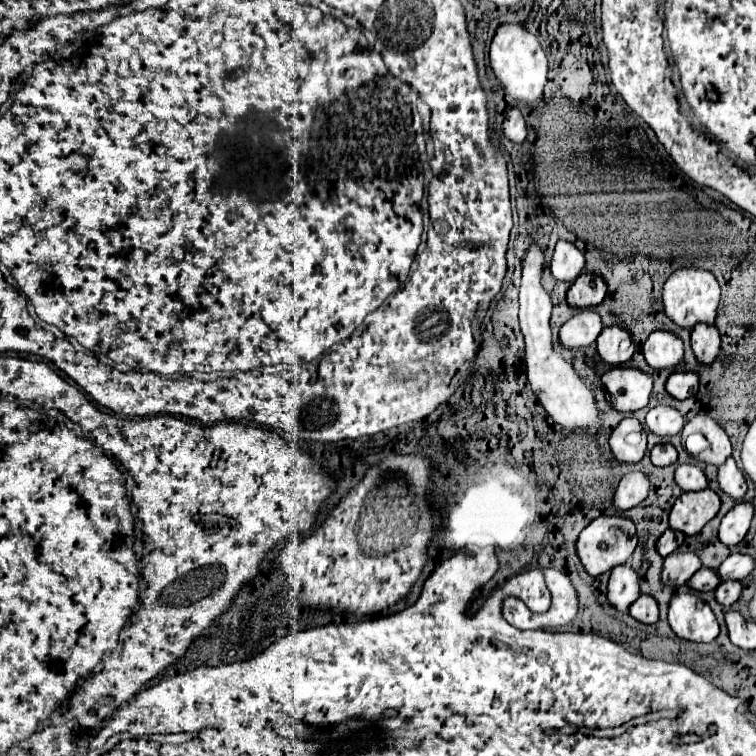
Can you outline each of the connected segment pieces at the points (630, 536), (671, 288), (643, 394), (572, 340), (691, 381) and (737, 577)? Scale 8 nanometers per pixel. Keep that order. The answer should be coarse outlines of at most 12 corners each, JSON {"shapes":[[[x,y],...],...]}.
{"shapes":[[[602,515],[578,537],[590,577],[626,563],[638,543],[630,519]],[[678,269],[664,283],[664,315],[692,331],[714,325],[720,285]],[[630,367],[602,375],[610,405],[620,413],[644,409],[650,375]],[[580,309],[558,333],[566,349],[588,347],[602,331],[594,309]],[[672,373],[666,391],[678,401],[698,391],[696,373]],[[732,553],[718,569],[722,581],[742,581],[754,569],[750,555]]]}

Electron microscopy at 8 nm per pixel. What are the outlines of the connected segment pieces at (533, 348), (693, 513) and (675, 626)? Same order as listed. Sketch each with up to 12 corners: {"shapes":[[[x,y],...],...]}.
{"shapes":[[[546,255],[522,261],[520,329],[532,391],[554,423],[598,429],[594,393],[550,343]],[[712,489],[682,493],[670,511],[670,529],[696,535],[716,517]],[[694,593],[672,597],[668,623],[686,641],[718,637],[712,609]]]}

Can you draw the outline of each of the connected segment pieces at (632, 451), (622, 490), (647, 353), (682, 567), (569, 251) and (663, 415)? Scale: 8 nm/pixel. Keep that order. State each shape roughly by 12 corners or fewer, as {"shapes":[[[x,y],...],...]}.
{"shapes":[[[636,417],[612,431],[610,451],[620,463],[638,463],[646,433]],[[626,473],[614,493],[614,507],[626,511],[646,499],[648,481]],[[654,331],[642,353],[654,369],[672,369],[684,357],[682,341]],[[696,553],[666,557],[660,581],[680,587],[702,567]],[[558,241],[550,271],[572,283],[584,269],[584,255]],[[668,405],[646,415],[650,433],[668,437],[684,427],[684,417]]]}

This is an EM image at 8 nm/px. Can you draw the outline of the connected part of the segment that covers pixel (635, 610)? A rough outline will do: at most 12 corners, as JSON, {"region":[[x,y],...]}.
{"region":[[640,595],[628,611],[636,621],[658,621],[658,603]]}

